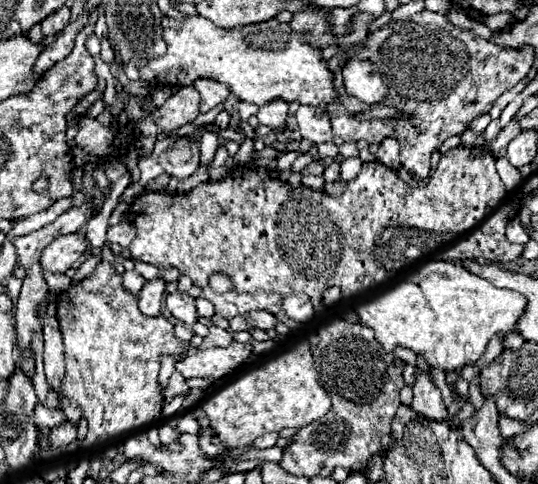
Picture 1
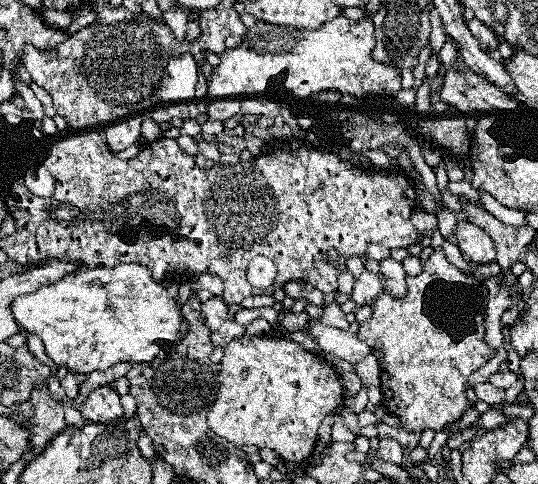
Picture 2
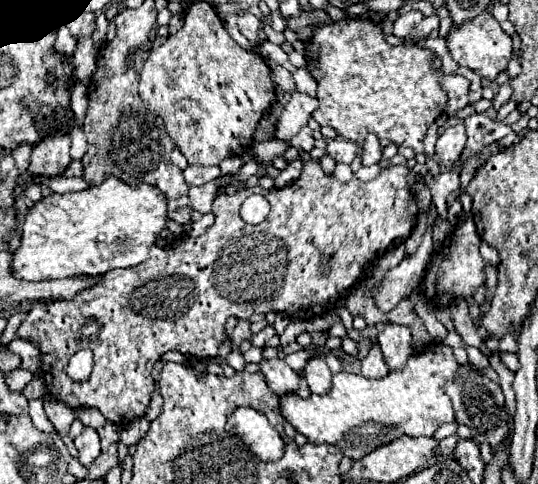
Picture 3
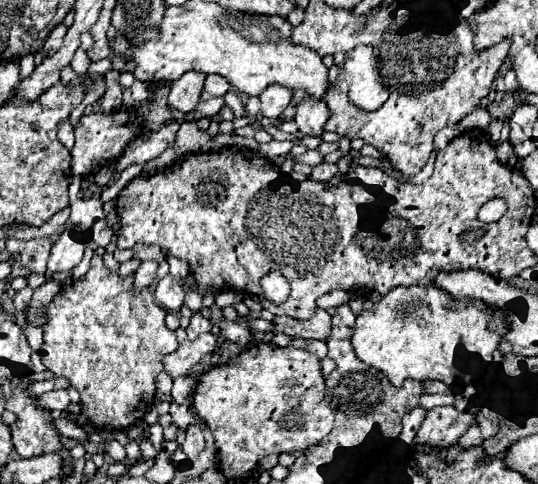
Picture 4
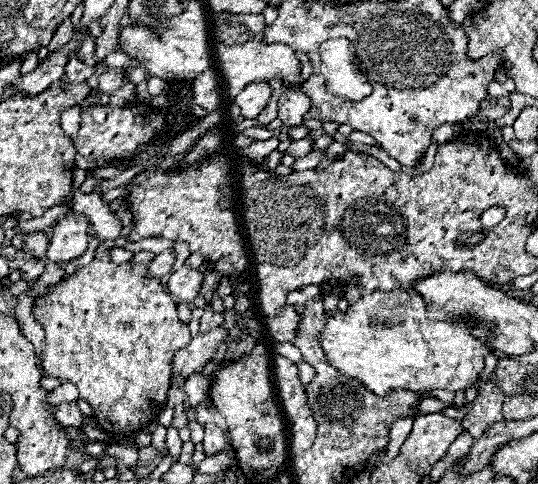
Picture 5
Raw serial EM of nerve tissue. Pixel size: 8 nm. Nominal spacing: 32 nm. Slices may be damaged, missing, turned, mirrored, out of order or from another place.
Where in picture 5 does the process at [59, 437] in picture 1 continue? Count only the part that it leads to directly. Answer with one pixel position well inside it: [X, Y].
[70, 416]

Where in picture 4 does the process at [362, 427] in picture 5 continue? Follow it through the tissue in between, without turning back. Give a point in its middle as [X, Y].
[369, 409]

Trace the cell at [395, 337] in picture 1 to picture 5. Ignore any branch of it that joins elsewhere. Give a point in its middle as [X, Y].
[385, 343]

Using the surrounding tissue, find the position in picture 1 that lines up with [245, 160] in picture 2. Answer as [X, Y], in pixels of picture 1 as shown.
[298, 182]

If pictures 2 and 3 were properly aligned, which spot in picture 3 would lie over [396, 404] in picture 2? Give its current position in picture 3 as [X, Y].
[314, 49]

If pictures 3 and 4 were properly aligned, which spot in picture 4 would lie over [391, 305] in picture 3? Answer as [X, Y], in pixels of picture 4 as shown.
[167, 128]

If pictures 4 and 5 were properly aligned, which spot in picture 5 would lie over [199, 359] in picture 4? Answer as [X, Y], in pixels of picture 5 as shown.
[213, 352]

